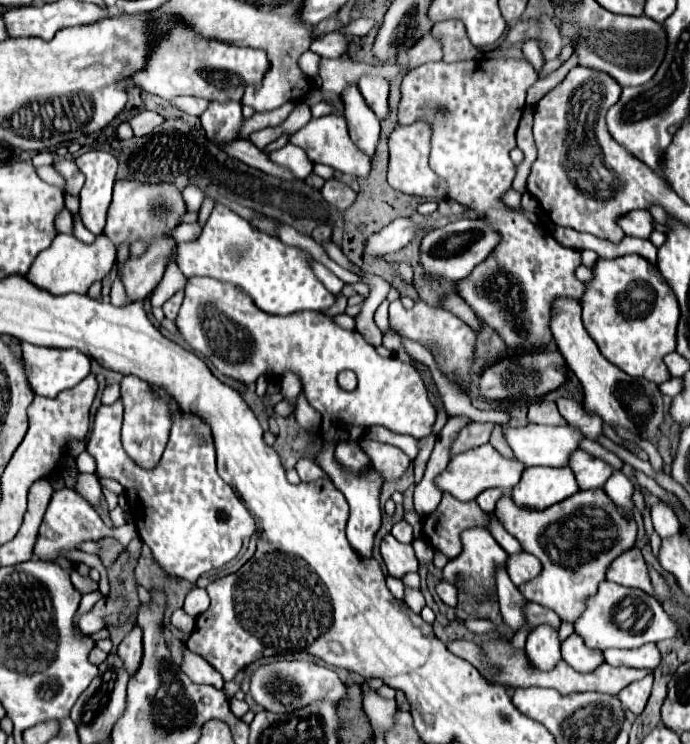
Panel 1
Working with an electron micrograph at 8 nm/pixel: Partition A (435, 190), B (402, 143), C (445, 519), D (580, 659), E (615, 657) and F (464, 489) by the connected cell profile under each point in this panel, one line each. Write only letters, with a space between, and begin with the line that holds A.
A B
C
D
E
F

